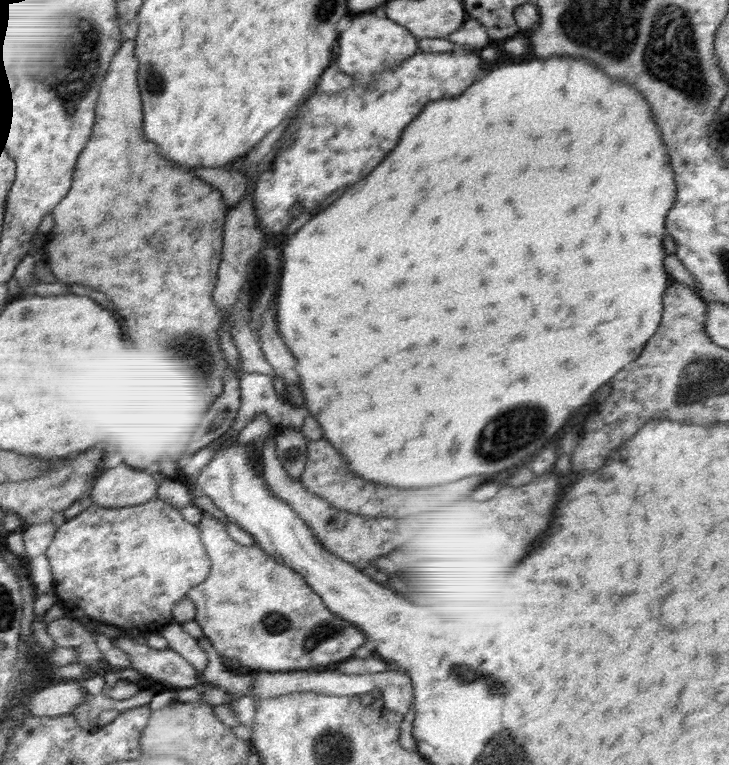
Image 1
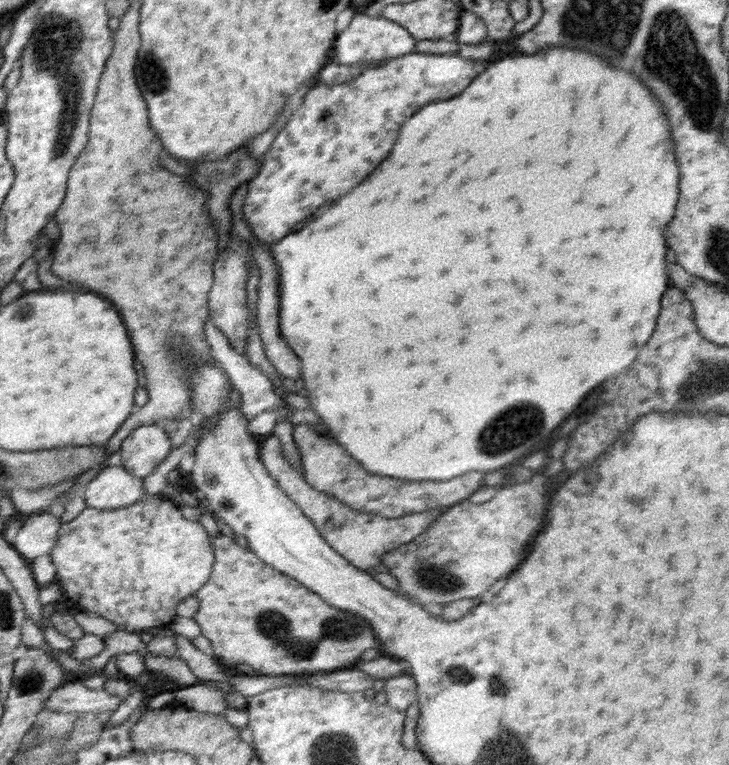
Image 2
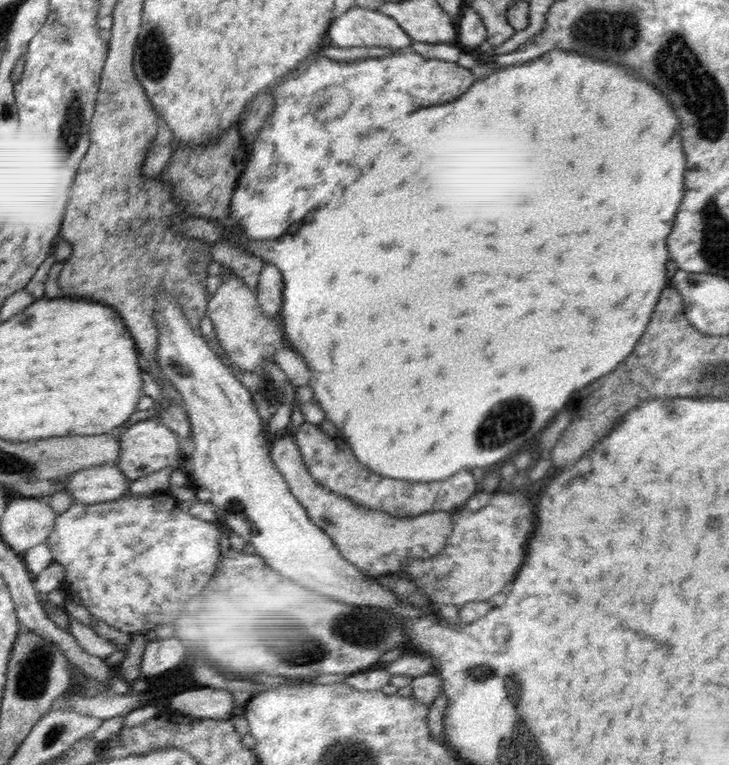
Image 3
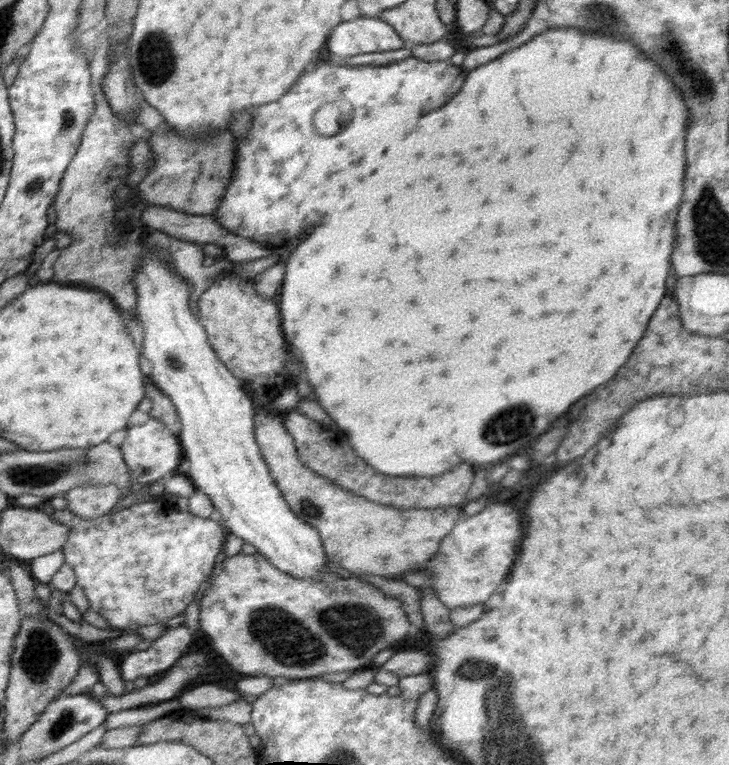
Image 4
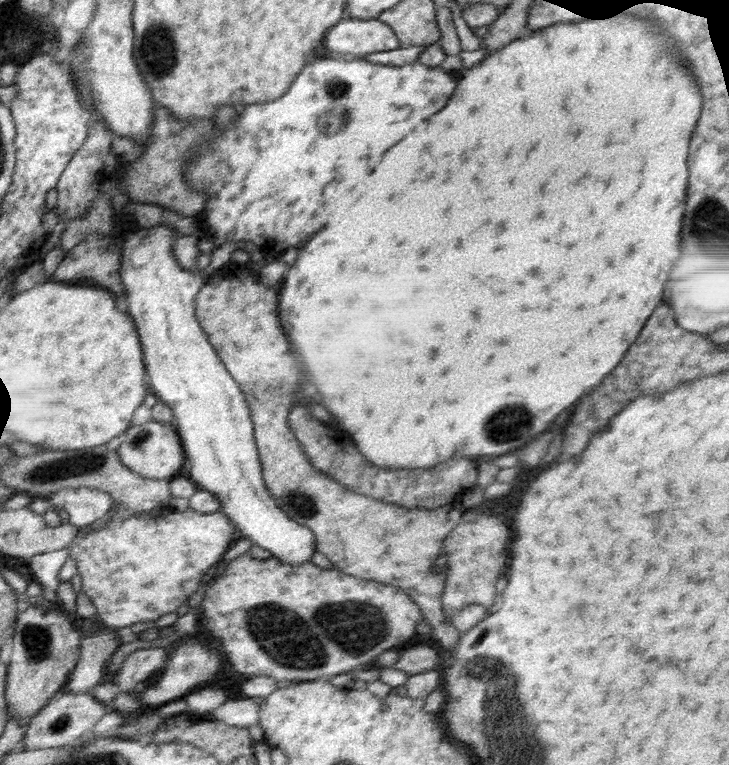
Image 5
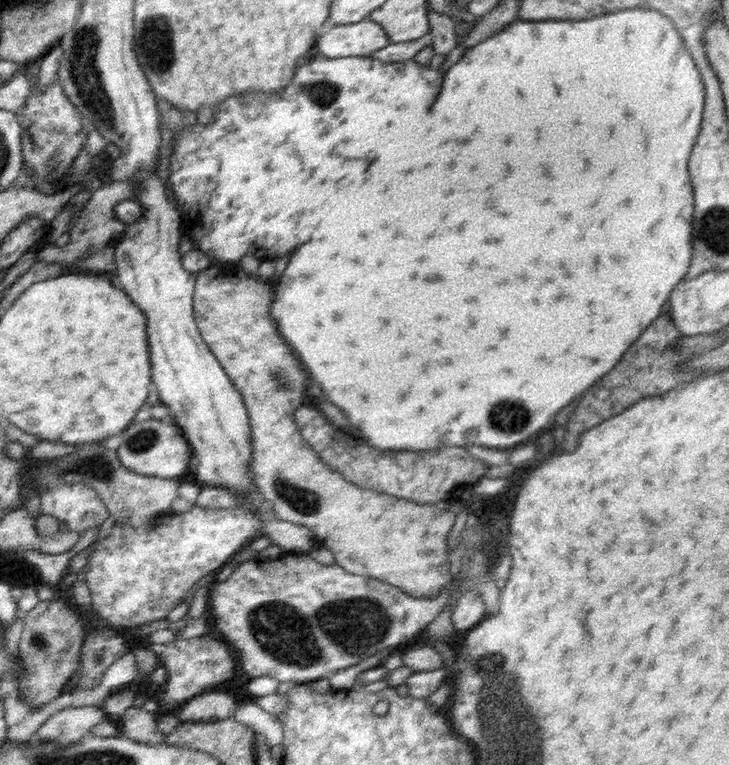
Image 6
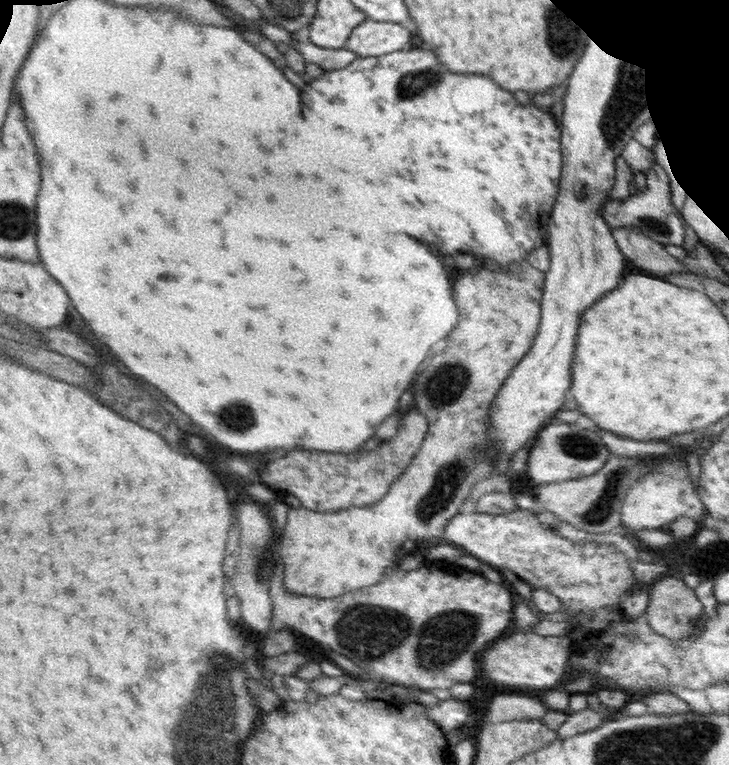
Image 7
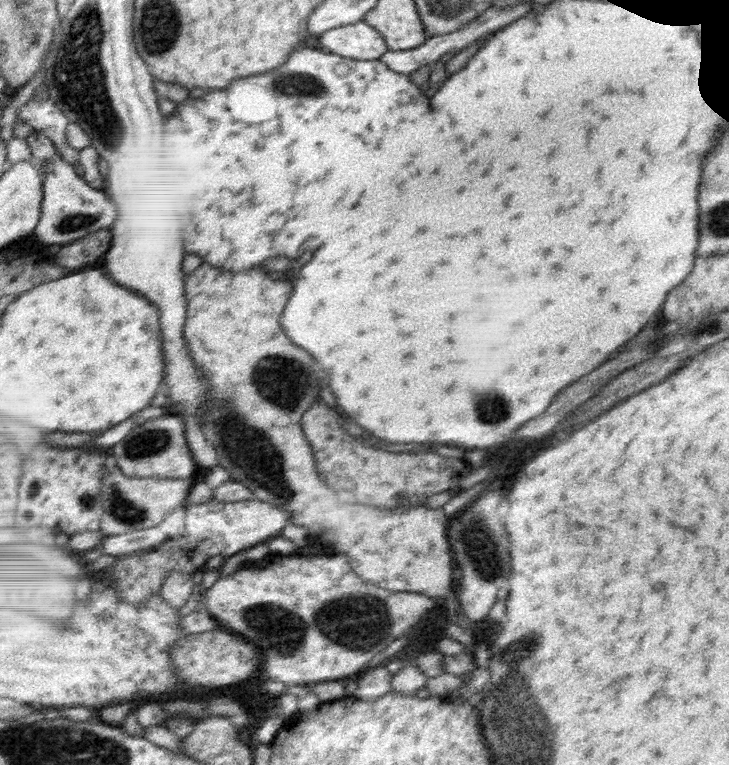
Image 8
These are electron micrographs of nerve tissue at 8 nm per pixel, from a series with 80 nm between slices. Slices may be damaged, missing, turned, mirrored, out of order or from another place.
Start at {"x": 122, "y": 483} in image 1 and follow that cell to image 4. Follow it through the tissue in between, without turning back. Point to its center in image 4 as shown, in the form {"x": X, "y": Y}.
{"x": 88, "y": 503}

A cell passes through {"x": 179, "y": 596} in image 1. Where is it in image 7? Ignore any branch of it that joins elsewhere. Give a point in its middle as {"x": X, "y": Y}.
{"x": 589, "y": 577}

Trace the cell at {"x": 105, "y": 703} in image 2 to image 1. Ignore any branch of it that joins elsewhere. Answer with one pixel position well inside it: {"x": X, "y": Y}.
{"x": 57, "y": 699}

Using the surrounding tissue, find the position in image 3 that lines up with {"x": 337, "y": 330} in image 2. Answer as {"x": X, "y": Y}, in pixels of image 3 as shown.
{"x": 338, "y": 330}

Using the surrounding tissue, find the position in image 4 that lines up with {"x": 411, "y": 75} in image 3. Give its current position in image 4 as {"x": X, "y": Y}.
{"x": 412, "y": 77}

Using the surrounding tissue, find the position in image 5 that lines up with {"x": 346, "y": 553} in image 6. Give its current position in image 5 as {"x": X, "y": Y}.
{"x": 341, "y": 556}

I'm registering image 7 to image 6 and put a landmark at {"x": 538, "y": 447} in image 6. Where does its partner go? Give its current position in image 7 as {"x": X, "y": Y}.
{"x": 202, "y": 451}

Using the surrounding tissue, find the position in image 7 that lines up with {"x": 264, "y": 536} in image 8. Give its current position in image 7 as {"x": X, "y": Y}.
{"x": 454, "y": 546}

